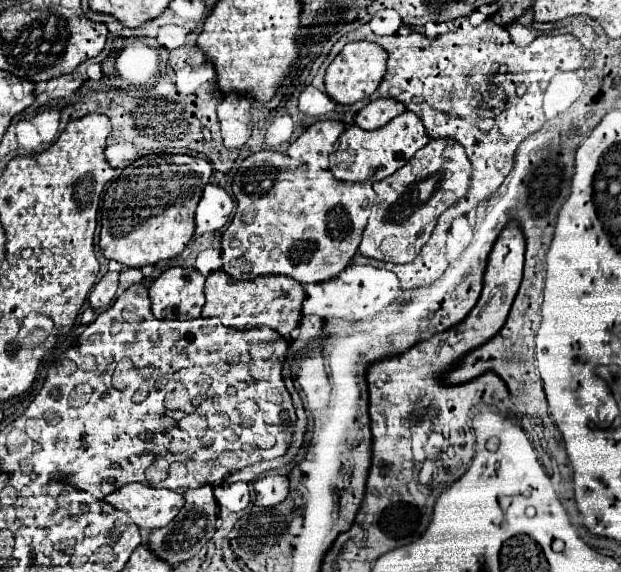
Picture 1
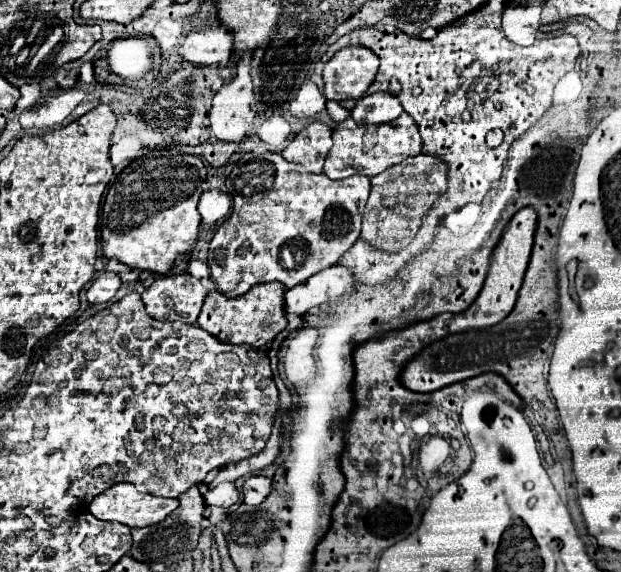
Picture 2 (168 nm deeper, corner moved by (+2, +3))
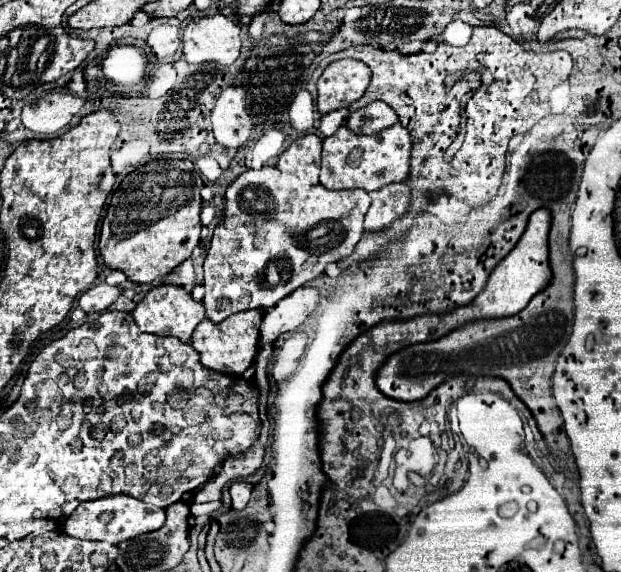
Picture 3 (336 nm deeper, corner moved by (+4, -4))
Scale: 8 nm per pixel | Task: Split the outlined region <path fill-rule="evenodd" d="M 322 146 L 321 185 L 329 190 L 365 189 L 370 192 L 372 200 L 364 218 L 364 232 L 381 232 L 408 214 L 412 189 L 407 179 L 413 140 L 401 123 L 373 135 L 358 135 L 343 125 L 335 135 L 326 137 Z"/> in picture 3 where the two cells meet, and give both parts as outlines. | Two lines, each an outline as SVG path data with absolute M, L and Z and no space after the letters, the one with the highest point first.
M397 122L383 129L381 133L373 135L358 135L343 125L335 135L326 137L322 146L320 182L326 189L365 189L373 192L382 189L388 183L401 182L409 178L413 140L409 130L401 123Z
M405 181L384 185L370 192L371 205L364 218L364 232L381 232L409 212L412 189Z

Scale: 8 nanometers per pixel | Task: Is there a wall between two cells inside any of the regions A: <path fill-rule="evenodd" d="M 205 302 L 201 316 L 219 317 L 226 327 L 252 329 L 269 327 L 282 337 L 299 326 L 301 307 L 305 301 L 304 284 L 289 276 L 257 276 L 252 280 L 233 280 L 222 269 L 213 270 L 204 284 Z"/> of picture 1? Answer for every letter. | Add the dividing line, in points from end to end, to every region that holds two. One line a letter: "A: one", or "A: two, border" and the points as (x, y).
A: one

